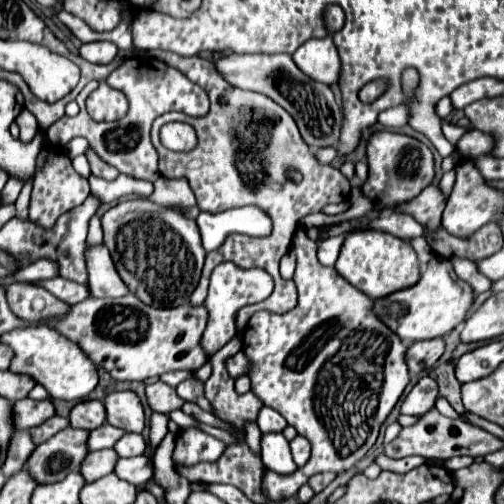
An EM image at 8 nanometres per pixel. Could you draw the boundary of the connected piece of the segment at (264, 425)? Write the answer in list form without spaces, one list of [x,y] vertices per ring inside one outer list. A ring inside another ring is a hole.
[[[262,407],[260,415],[258,415],[258,427],[262,433],[282,433],[286,429],[286,425],[288,425],[286,419],[278,411],[274,411],[270,407]]]

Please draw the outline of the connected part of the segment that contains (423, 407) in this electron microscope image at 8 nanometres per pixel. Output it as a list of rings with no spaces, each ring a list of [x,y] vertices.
[[[422,377],[414,387],[412,391],[406,395],[402,407],[400,407],[400,413],[402,415],[424,415],[428,409],[434,407],[434,401],[438,397],[438,385],[432,377]]]

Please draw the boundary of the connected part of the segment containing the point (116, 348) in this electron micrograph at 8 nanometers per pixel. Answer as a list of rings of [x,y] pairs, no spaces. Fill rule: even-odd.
[[[130,293],[120,299],[88,297],[86,301],[72,305],[64,319],[48,325],[78,343],[94,365],[104,367],[114,379],[144,381],[168,371],[182,369],[194,373],[200,369],[208,361],[208,355],[200,345],[206,321],[208,315],[204,307],[190,307],[184,303],[172,309],[156,309]]]

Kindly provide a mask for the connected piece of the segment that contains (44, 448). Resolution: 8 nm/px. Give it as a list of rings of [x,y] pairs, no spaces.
[[[66,427],[46,443],[40,443],[28,457],[24,469],[38,485],[62,481],[68,473],[80,469],[88,453],[86,437],[88,431]]]

